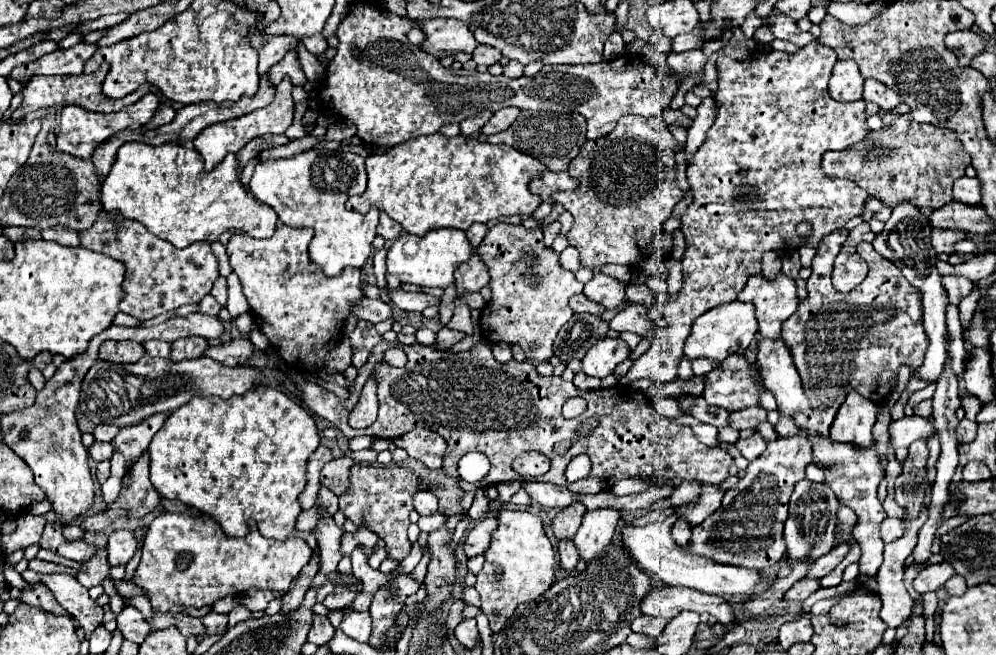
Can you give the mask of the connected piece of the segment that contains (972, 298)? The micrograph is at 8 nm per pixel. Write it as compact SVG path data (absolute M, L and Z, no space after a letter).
M974 288L974 292L968 298L964 298L964 302L960 302L958 310L960 310L960 324L962 324L962 328L968 328L972 324L972 314L974 314L978 298L980 298L978 288Z

